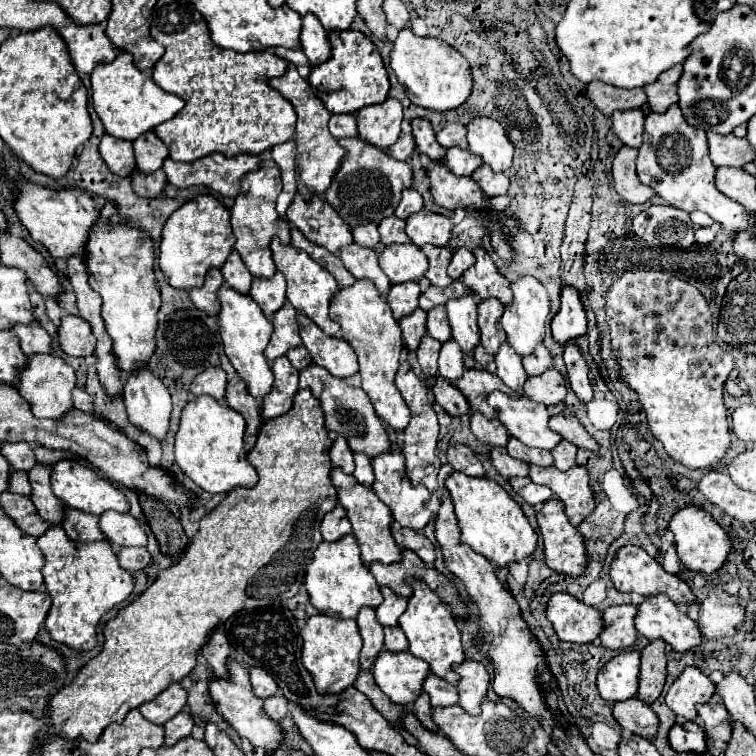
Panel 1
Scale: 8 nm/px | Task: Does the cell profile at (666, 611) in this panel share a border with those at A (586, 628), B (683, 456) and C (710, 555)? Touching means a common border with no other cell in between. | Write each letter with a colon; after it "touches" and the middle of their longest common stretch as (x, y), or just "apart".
A: apart
B: apart
C: apart

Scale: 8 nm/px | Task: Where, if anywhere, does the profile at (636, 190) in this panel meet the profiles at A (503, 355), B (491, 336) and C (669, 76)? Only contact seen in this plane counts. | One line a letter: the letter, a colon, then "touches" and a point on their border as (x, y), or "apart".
A: apart
B: apart
C: apart

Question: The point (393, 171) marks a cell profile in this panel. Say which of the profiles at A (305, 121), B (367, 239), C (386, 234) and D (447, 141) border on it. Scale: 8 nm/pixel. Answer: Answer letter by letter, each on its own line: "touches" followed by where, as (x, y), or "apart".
A: touches (338, 168)
B: touches (365, 223)
C: touches (392, 214)
D: apart

